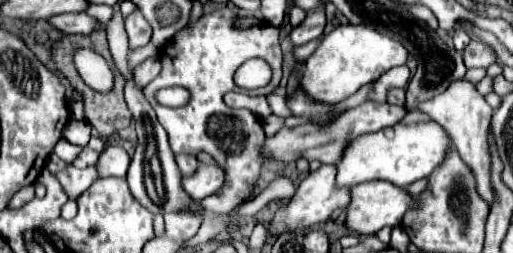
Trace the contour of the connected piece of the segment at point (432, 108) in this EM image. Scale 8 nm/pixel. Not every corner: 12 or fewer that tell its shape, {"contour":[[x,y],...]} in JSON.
{"contour":[[468,79],[420,103],[492,203],[492,107]]}

